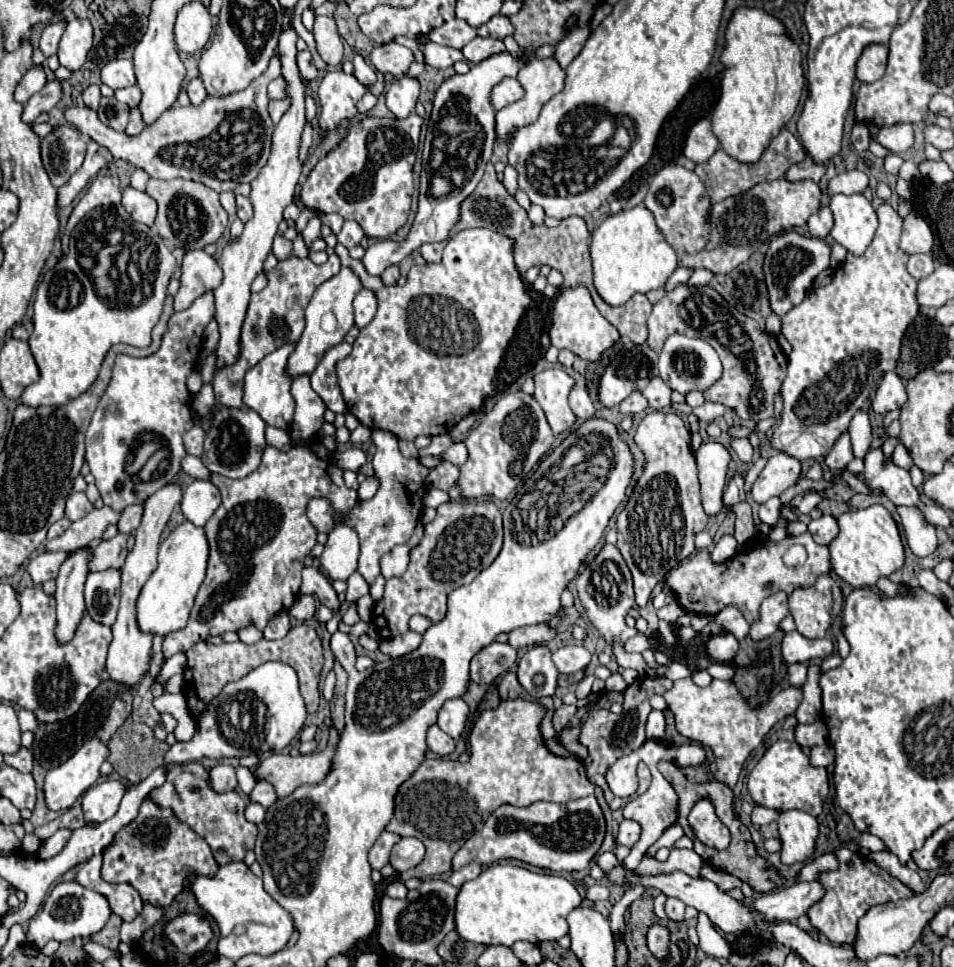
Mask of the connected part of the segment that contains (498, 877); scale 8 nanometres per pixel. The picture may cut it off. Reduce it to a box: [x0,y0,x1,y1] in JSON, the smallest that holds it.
[454,865,582,947]

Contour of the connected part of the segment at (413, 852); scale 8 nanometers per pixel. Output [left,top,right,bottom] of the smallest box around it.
[390,837,426,873]

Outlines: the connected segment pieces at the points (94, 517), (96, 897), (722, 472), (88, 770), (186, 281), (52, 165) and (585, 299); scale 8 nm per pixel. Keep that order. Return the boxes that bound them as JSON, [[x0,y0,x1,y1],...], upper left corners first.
[[44,507,120,551],[26,881,112,949],[696,441,730,517],[44,739,108,811],[174,249,222,311],[40,125,86,187],[550,285,618,361]]

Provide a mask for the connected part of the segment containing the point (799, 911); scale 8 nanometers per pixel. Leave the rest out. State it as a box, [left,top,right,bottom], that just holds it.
[752,881,824,921]

